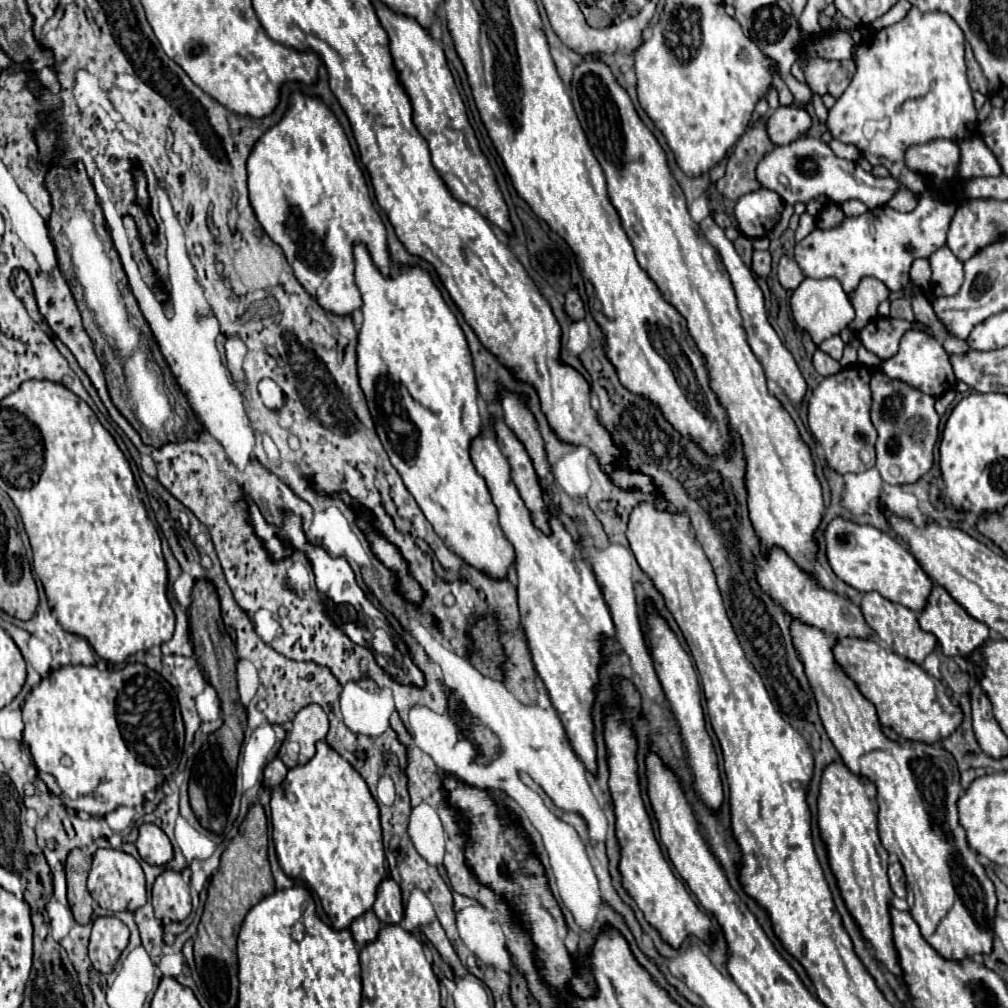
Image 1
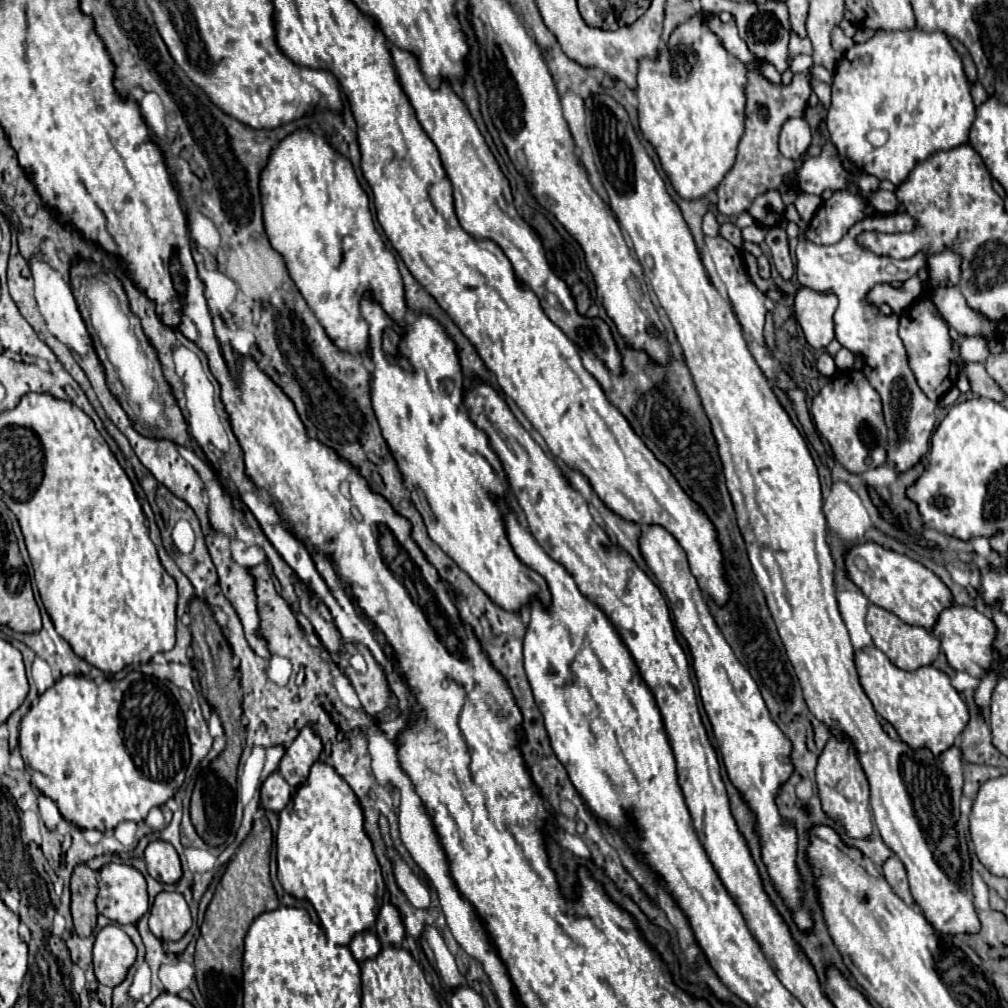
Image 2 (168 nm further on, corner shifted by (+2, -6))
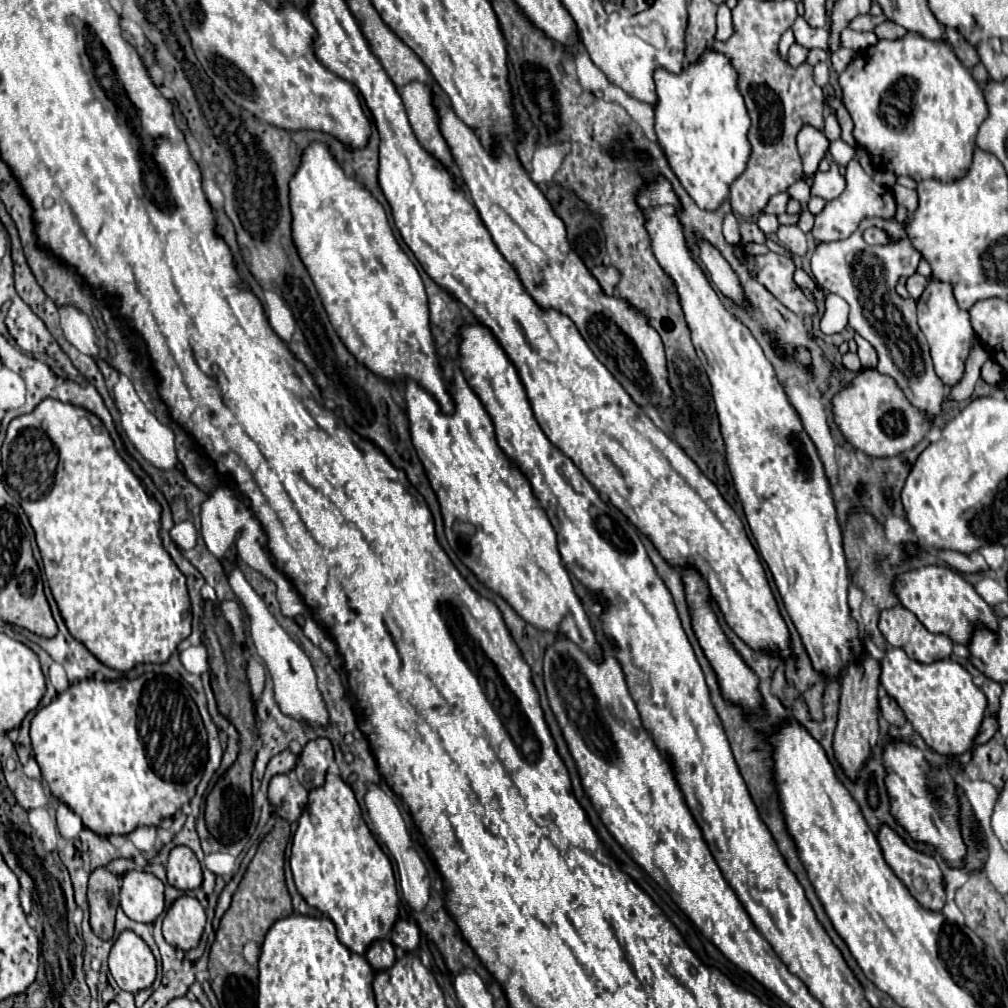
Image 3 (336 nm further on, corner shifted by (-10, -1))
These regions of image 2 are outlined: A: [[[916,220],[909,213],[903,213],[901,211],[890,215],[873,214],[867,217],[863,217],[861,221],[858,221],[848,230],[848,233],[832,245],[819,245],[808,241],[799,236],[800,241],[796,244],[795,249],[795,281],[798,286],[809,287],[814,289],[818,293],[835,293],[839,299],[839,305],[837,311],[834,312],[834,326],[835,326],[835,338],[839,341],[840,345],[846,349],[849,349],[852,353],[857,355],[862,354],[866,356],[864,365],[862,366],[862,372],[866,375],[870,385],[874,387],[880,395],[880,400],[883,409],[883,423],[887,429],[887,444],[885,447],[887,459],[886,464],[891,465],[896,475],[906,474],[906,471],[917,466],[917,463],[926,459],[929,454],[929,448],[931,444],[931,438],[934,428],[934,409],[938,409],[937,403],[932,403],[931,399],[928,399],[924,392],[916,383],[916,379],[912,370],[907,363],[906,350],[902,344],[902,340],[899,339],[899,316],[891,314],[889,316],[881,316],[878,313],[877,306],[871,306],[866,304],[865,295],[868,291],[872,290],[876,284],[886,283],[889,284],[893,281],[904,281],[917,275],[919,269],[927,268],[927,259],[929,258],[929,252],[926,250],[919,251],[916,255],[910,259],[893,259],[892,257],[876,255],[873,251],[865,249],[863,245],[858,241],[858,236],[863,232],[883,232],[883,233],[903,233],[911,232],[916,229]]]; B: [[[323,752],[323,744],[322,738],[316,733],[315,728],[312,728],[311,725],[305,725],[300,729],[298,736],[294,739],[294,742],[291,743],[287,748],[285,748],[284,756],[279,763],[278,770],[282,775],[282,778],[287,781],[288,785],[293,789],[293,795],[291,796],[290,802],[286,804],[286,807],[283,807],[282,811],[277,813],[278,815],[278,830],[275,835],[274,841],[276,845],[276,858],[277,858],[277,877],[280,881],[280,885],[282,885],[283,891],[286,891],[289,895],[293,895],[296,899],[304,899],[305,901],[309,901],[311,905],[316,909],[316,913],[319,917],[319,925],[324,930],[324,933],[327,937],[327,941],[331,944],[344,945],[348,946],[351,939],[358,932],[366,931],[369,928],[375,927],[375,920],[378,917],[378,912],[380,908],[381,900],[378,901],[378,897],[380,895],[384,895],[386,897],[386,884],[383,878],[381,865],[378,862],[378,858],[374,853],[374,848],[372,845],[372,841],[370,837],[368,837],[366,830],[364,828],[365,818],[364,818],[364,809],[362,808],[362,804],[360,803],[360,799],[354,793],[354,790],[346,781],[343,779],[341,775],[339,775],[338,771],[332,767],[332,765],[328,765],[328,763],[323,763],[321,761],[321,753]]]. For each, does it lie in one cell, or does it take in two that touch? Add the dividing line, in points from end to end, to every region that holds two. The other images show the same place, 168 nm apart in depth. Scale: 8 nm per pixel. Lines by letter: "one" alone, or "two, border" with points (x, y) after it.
A: one
B: two, border (319, 759), (311, 765), (303, 781), (293, 789)

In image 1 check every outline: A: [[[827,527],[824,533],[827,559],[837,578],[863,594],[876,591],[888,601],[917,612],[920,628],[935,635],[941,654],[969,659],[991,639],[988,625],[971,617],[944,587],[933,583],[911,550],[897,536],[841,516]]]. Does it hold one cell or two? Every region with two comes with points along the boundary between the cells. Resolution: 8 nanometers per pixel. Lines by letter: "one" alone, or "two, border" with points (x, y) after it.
A: two, border (935, 584), (927, 599), (919, 614)

